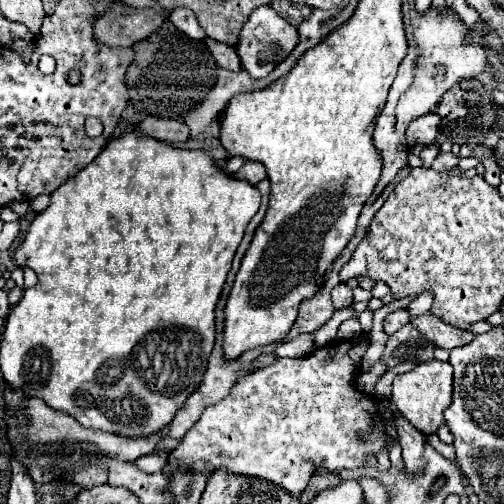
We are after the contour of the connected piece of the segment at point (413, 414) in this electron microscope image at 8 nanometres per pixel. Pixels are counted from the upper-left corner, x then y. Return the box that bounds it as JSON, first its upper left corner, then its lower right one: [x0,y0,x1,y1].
[392,360,452,436]

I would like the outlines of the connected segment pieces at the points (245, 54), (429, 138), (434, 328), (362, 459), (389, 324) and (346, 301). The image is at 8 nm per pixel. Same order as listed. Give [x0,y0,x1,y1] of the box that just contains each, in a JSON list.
[[236,6,300,78],[405,114,440,146],[412,314,476,350],[166,334,388,494],[384,310,408,334],[332,284,352,310]]

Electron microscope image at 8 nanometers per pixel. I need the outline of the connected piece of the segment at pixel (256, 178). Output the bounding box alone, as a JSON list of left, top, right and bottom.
[234,162,266,186]

